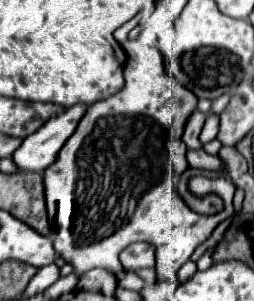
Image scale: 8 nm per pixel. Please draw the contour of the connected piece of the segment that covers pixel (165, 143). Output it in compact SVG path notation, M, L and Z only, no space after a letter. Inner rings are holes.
M127 41L123 45L127 51L127 65L125 65L125 87L109 99L93 103L83 119L79 121L77 131L69 137L67 145L59 151L55 165L49 165L43 171L45 183L45 201L47 213L53 227L53 247L57 255L61 255L67 263L75 267L75 275L83 275L93 267L103 267L117 275L123 267L119 261L119 253L137 241L151 243L155 247L157 267L155 272L158 281L177 281L179 267L191 259L193 251L203 245L213 229L233 215L233 193L235 185L225 179L223 185L223 201L225 209L215 215L203 215L187 207L187 203L177 193L177 181L181 171L189 167L185 159L185 143L181 141L181 117L183 129L193 111L197 109L195 93L183 89L169 73L163 69L163 55L155 41ZM57 203L73 203L71 221L67 227L57 223Z

